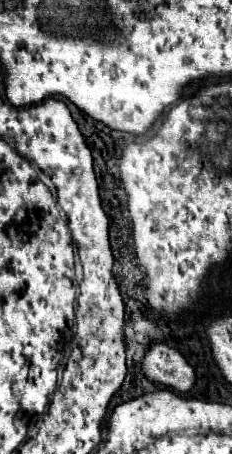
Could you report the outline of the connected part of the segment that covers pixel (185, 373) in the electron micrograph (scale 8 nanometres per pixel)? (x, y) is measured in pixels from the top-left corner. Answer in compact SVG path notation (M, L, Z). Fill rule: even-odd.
M152 341L142 359L142 373L154 383L188 391L196 383L194 369L186 363L182 353L166 343Z

